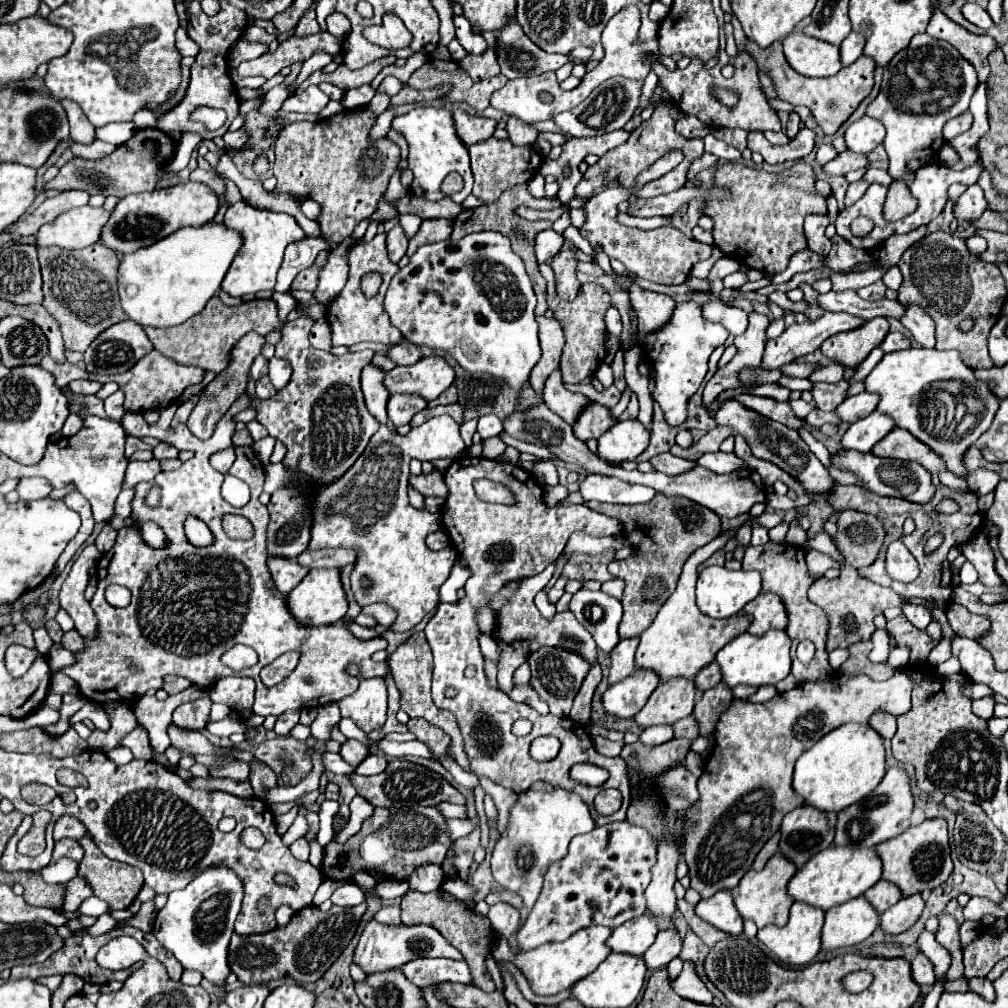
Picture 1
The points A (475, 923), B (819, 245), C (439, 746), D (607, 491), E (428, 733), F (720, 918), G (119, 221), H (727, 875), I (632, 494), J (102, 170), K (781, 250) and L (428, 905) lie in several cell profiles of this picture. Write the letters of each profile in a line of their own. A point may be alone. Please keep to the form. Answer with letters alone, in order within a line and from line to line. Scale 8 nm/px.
A L
B
C E
D I
F
G
H
J
K

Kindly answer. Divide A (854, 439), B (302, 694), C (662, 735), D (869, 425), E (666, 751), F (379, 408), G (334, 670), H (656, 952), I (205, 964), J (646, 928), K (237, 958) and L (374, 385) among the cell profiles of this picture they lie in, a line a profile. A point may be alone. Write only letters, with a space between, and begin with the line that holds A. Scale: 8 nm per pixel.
A D
B G
C
E
F L
H
I
J
K

